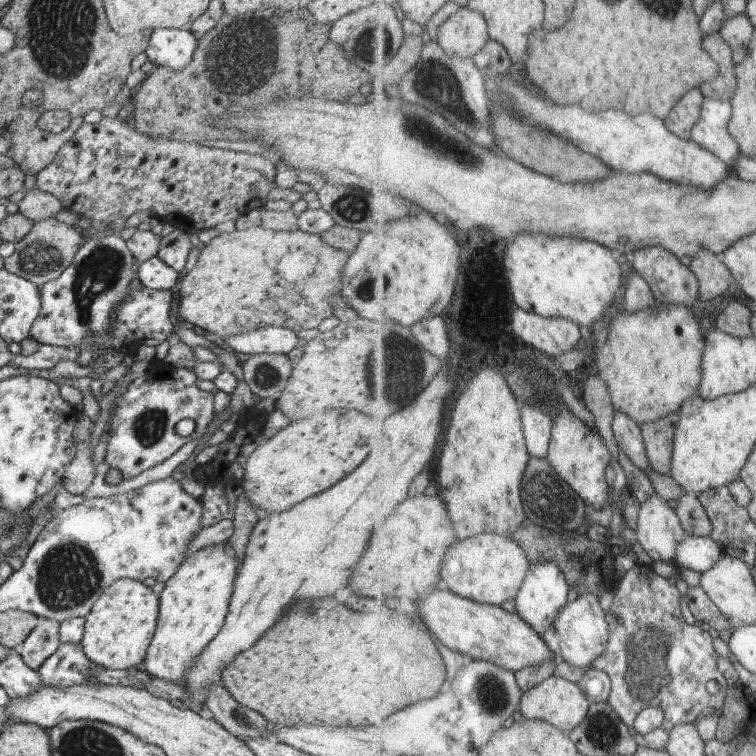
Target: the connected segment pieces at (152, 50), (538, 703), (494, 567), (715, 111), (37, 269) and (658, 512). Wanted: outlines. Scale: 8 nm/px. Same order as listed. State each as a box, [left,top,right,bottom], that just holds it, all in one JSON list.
[[145,29,198,70],[522,674,596,734],[444,533,533,606],[694,97,743,166],[3,218,86,286],[637,494,689,563]]

